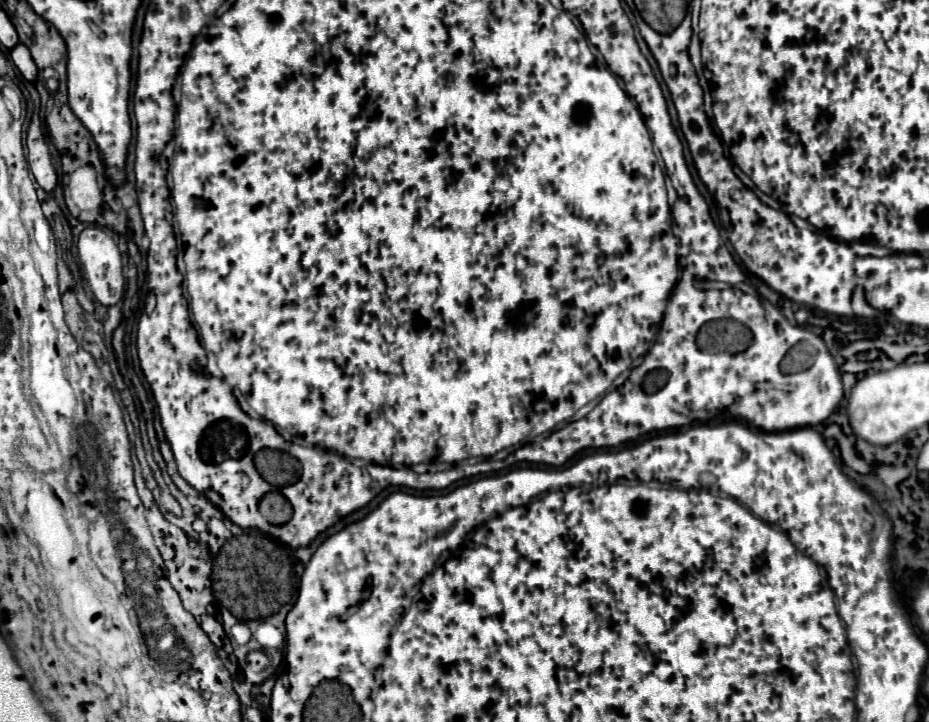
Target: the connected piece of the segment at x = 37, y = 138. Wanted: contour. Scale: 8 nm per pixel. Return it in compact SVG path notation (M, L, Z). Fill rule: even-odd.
M37 116L31 120L29 130L27 130L27 150L29 150L27 160L29 160L29 166L35 174L37 184L45 192L51 192L57 184L57 174L55 174L55 166L53 166L51 154L47 150L45 136L43 136L43 130L41 130L41 122L39 122Z

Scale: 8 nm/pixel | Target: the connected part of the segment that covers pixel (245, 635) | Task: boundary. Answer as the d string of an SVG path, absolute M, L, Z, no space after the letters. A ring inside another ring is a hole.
M237 622L233 628L231 628L231 636L235 638L237 644L247 644L251 640L251 630L245 622Z

